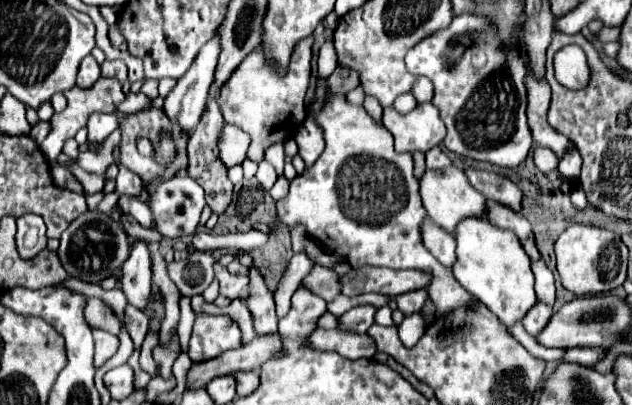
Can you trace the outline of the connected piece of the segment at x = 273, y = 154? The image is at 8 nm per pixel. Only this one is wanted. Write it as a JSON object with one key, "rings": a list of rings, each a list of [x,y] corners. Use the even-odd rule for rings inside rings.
{"rings":[[[276,142],[274,146],[270,146],[266,150],[266,156],[264,156],[276,168],[278,176],[282,176],[282,168],[284,168],[284,148],[282,148],[282,144],[284,142]]]}

